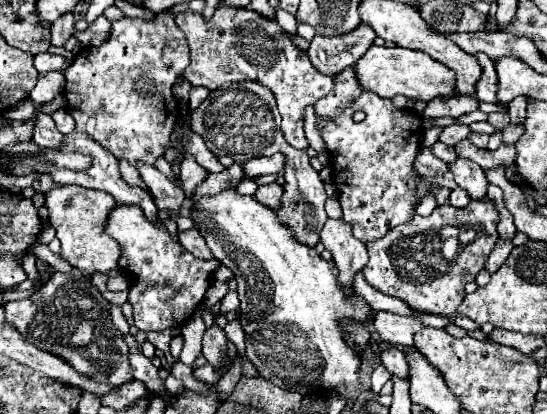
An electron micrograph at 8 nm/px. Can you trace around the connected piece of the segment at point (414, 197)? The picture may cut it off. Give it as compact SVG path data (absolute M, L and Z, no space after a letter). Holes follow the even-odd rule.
M362 92L362 96L356 98L336 120L320 120L320 116L318 116L316 128L320 130L320 136L330 154L332 180L338 188L338 194L340 194L338 200L340 200L340 206L344 212L342 220L348 220L354 226L354 236L358 240L370 242L370 240L382 238L390 228L412 220L416 204L428 194L432 194L436 198L438 206L444 206L448 202L448 198L450 198L448 188L438 188L426 180L418 180L414 160L420 150L424 126L422 126L422 118L416 116L416 112L408 112L408 108L398 110L398 108L394 108L392 100L380 98L374 92ZM356 110L366 112L366 118L362 122L352 120L352 114Z

